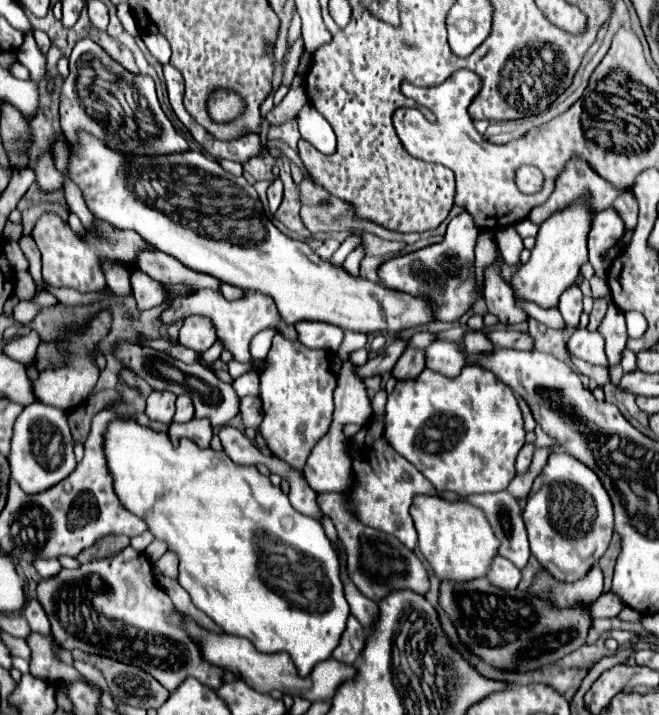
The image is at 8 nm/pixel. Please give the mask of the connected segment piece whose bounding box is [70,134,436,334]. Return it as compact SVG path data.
M80 134L80 146L70 146L70 176L80 186L90 212L122 230L136 230L146 242L152 242L160 252L178 258L184 266L210 274L238 288L254 288L274 298L284 322L326 322L342 330L378 334L416 328L434 322L434 308L428 300L390 290L364 276L352 276L342 266L322 260L306 242L284 236L264 214L256 190L244 176L234 176L218 166L210 156L188 150L170 156L124 156L106 148L98 138Z

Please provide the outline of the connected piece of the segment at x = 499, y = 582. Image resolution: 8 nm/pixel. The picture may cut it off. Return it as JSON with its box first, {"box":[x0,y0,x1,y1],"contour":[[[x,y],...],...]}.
{"box":[486,556,520,590],"contour":[[[494,556],[492,558],[492,564],[490,564],[490,570],[486,572],[486,578],[496,588],[512,590],[520,582],[520,570],[512,562],[508,562],[506,558]]]}

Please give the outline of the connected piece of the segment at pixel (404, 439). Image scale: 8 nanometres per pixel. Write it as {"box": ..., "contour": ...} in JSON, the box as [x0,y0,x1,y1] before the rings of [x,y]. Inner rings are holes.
{"box":[386,364,526,496],"contour":[[[466,364],[464,370],[448,378],[432,370],[424,370],[418,378],[398,382],[386,404],[386,440],[390,446],[412,462],[436,490],[452,490],[460,496],[498,492],[516,476],[516,456],[526,442],[526,430],[520,406],[514,392],[504,386],[492,372],[476,364]]]}

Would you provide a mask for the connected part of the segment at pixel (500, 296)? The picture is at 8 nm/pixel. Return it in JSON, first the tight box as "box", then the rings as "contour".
{"box":[484,250,528,324],"contour":[[[498,250],[496,260],[484,268],[484,298],[486,298],[486,302],[488,302],[488,310],[490,310],[492,314],[496,314],[502,324],[518,324],[518,322],[527,321],[528,316],[526,316],[526,314],[514,304],[514,300],[512,300],[512,286],[510,286],[510,282],[504,280],[502,274],[500,274],[500,272],[502,272],[502,266],[504,266],[504,262],[502,262],[500,250]]]}

